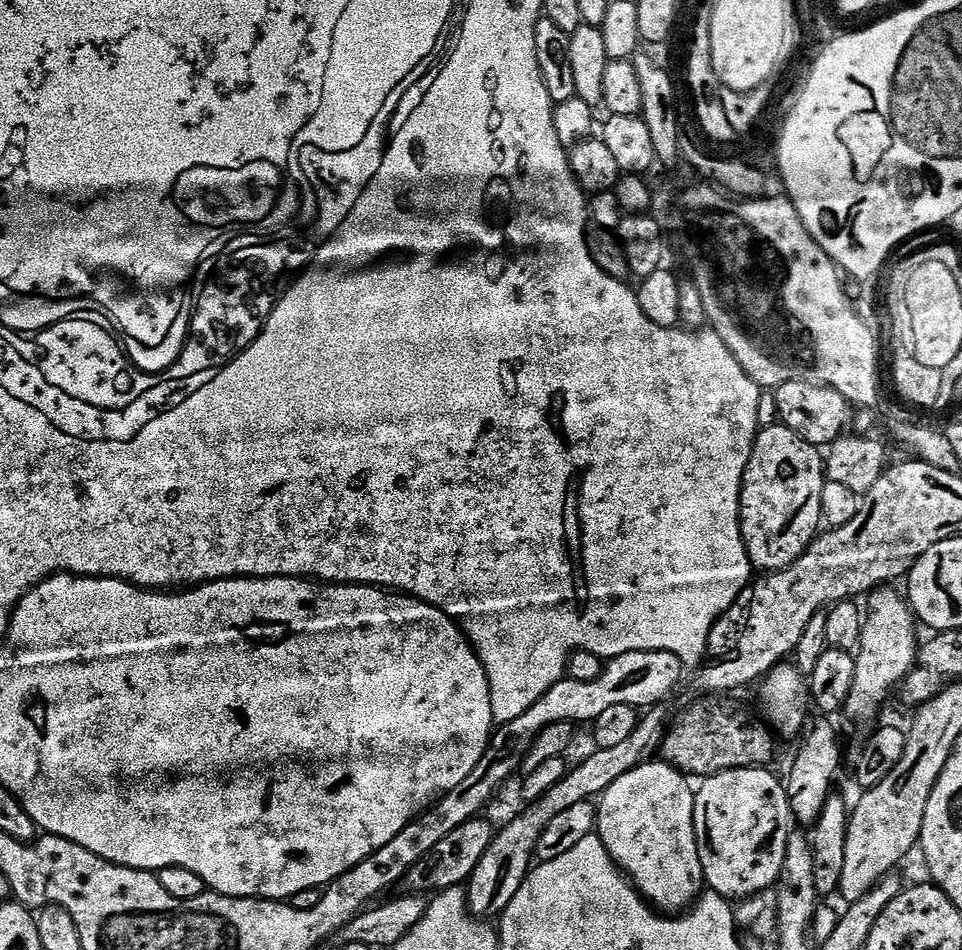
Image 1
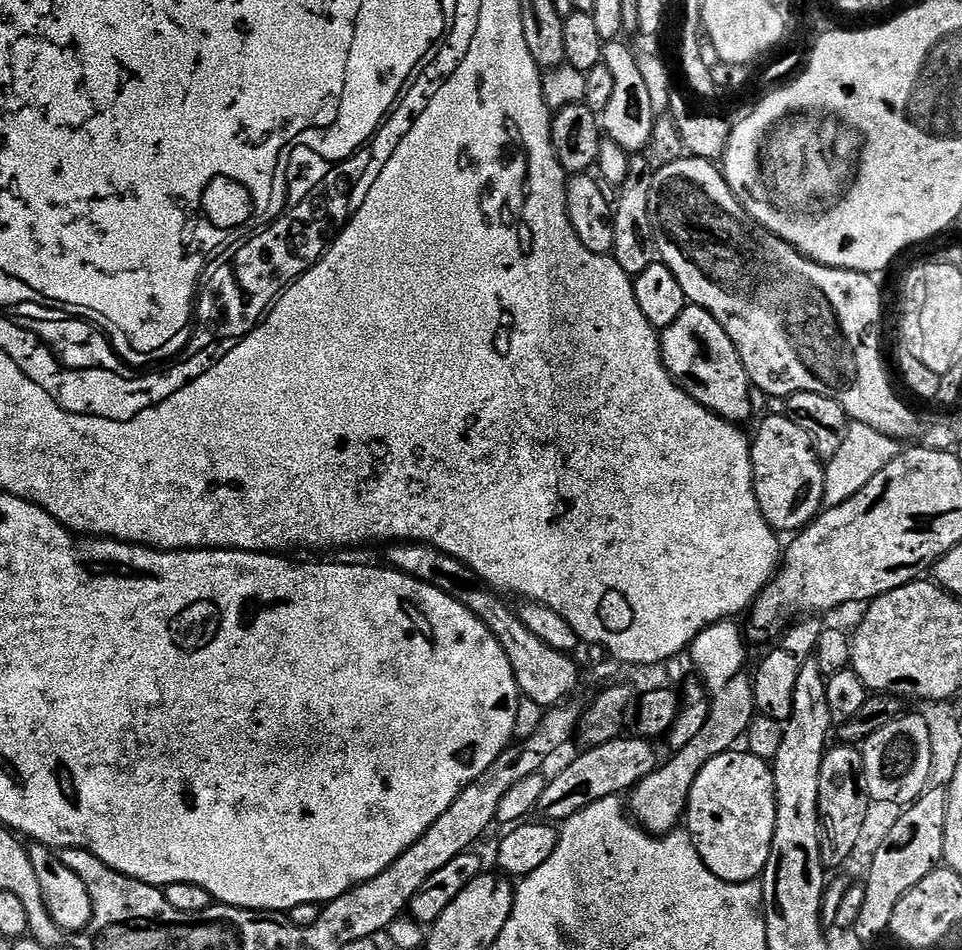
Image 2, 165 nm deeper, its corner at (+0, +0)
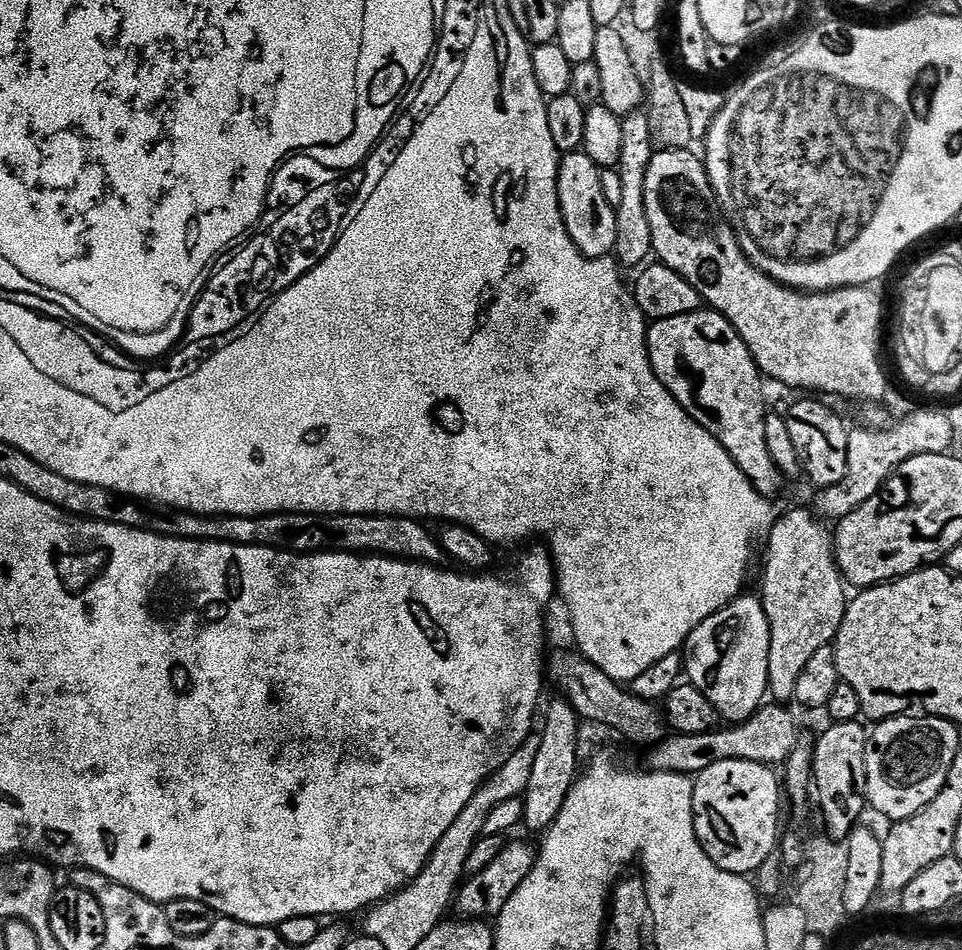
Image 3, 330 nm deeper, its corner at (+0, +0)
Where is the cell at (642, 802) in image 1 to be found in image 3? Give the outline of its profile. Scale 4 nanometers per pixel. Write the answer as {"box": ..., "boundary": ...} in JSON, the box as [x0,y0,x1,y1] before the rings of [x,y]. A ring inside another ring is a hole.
{"box":[686,594,770,725],"boundary":[[[741,594],[722,610],[706,618],[688,635],[686,641],[686,680],[716,708],[717,717],[729,725],[749,720],[765,703],[768,692],[768,651],[770,626],[759,595]]]}

